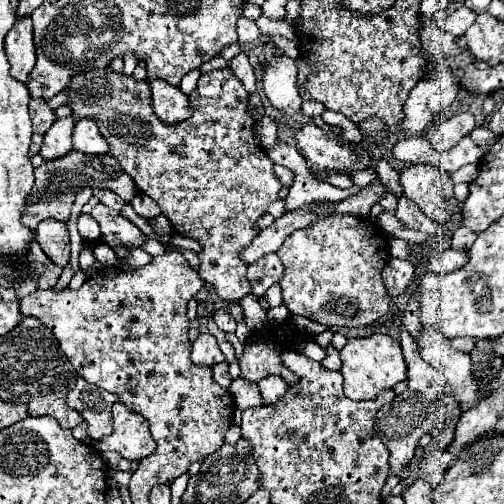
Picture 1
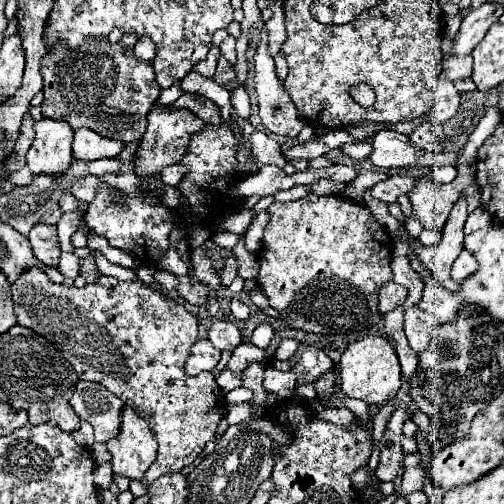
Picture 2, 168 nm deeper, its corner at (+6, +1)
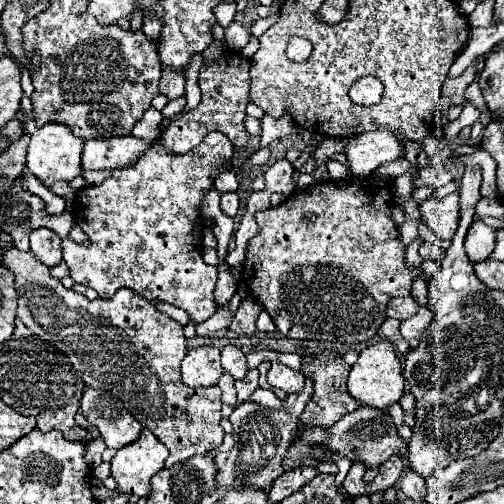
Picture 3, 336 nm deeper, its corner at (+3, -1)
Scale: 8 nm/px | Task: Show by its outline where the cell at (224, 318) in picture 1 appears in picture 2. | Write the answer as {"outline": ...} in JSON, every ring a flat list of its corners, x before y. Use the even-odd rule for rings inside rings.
{"outline":[[216,322,208,332,208,340,214,344,214,348,222,352,224,350,234,352,234,348,240,346,242,336,240,336,240,330,232,322]]}

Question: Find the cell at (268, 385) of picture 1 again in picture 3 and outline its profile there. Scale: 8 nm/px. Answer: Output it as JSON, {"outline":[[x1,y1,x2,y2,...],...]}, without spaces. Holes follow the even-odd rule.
{"outline":[[279,362,271,366,271,370,267,372,267,380,273,388,281,388,285,392,299,392,305,384,305,376,301,372,295,372]]}

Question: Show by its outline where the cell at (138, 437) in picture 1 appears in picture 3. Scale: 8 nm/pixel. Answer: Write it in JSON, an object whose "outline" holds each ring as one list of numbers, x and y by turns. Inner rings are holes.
{"outline":[[143,428,135,444,117,450,111,460,111,476,117,480,117,486,123,494,149,496,151,478,163,468,167,458,167,448]]}

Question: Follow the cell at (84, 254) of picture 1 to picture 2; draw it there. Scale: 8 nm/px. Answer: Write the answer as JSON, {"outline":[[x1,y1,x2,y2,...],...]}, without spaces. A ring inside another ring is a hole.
{"outline":[[62,252,60,254,60,264,58,264,58,270,62,272,62,276,66,278,76,278,78,276,78,270,80,270,80,264,78,264,78,256,72,254,72,252]]}

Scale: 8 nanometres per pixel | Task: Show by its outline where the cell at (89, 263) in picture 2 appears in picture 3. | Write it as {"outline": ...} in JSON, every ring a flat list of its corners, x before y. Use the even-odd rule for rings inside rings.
{"outline":[[219,131,208,133,197,148,179,156,167,152,167,148,161,144,161,138,155,138,151,148,147,148,135,164,113,170,113,174,99,186,81,188,73,200,73,218,89,236,91,246,63,240,63,260,71,268,71,278,83,286,95,288,101,298,111,298,119,288,133,288,147,300,159,298,183,308,195,324,201,324,213,316,217,312,213,294,217,268,205,264,201,258,203,222,197,214,197,206,205,194,203,190,211,188,215,176,229,168,231,150,231,140]]}

